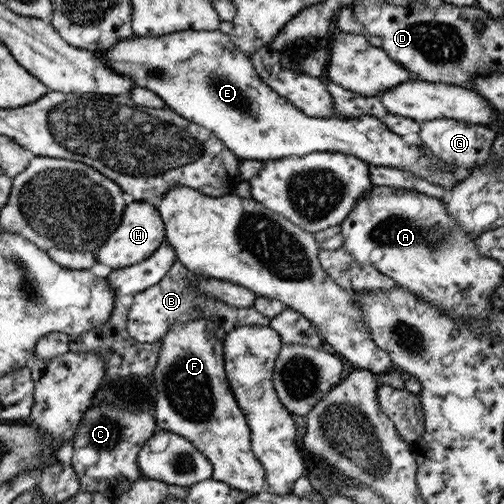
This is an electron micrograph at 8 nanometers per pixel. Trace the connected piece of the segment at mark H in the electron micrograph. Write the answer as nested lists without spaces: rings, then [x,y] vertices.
[[[132,201],[125,205],[117,228],[95,249],[95,258],[99,264],[107,266],[110,270],[119,270],[145,260],[163,240],[163,222],[154,205],[147,201]]]

